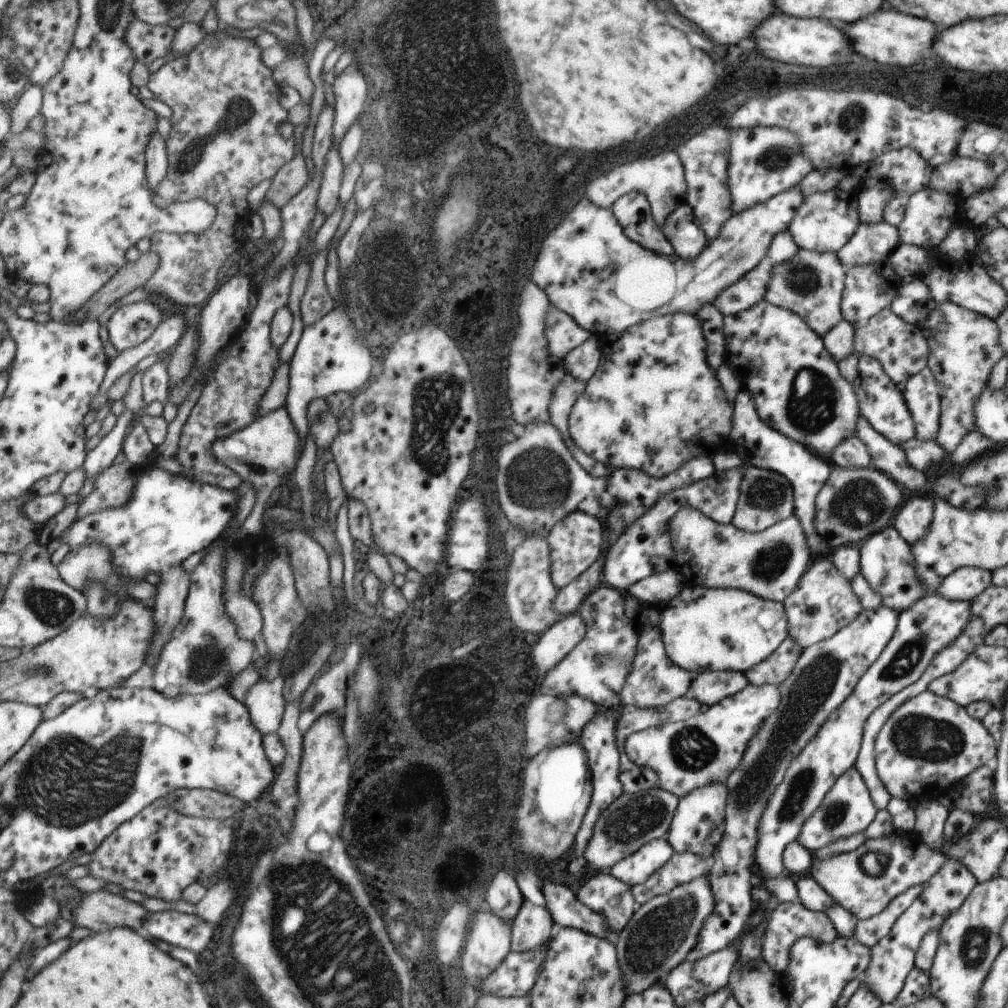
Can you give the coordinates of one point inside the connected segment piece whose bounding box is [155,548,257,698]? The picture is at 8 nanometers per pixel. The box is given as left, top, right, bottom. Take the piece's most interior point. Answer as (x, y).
(206, 650)

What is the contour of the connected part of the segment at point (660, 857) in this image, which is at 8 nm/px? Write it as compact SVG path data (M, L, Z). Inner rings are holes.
M665 838L651 840L649 844L645 844L637 852L633 852L633 856L627 856L625 860L617 862L611 868L611 874L617 880L625 882L627 886L645 884L645 880L649 880L649 876L653 876L653 872L657 872L661 866L665 866L673 858L673 854L675 852Z

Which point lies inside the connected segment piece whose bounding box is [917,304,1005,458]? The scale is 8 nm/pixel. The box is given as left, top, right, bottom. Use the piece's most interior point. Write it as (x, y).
(965, 346)

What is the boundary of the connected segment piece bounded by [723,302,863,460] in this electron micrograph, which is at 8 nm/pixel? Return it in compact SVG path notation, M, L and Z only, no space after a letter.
M761 302L737 316L725 316L723 336L727 338L723 364L729 364L729 368L733 370L735 378L741 384L739 390L751 390L755 410L765 424L769 424L783 436L789 436L799 444L805 444L809 452L817 454L823 460L829 460L831 452L855 434L857 422L863 416L859 410L857 392L853 384L849 384L845 376L839 372L839 366L827 352L823 338L815 334L799 314L773 306L769 302Z

